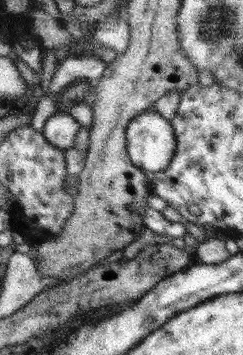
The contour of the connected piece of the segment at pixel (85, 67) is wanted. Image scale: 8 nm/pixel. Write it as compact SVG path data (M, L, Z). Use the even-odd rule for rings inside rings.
M86 54L65 58L61 63L57 63L53 79L49 84L49 92L52 95L59 94L81 78L95 81L103 74L106 65L100 58Z

